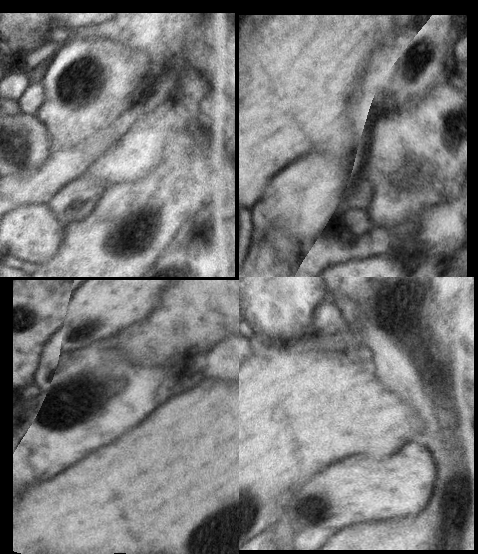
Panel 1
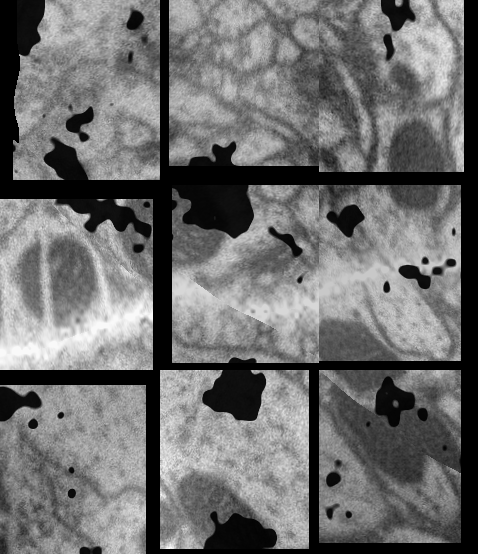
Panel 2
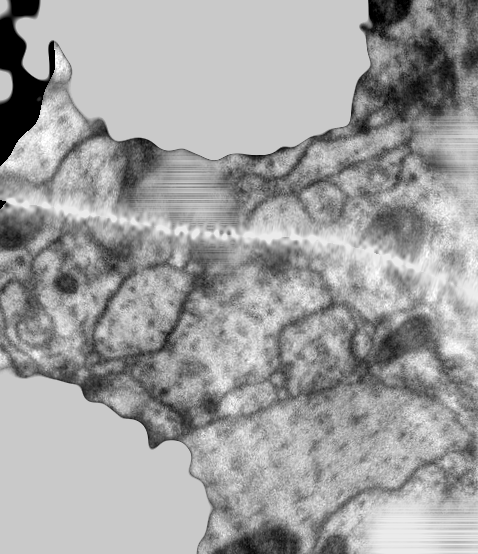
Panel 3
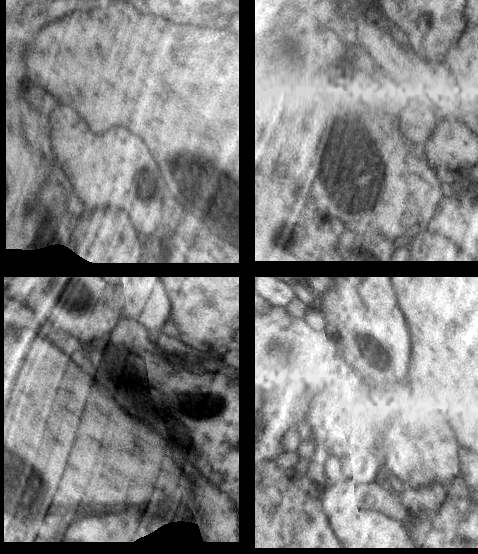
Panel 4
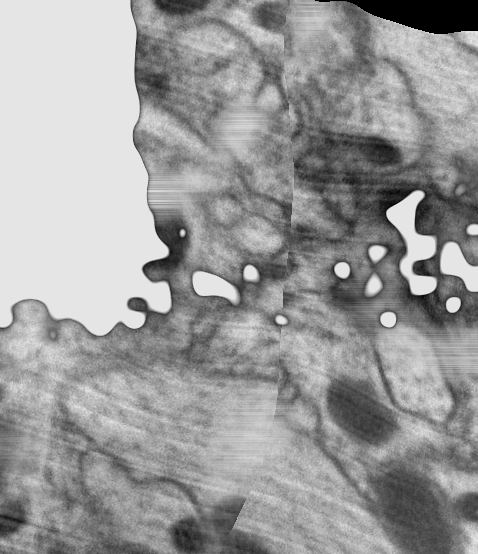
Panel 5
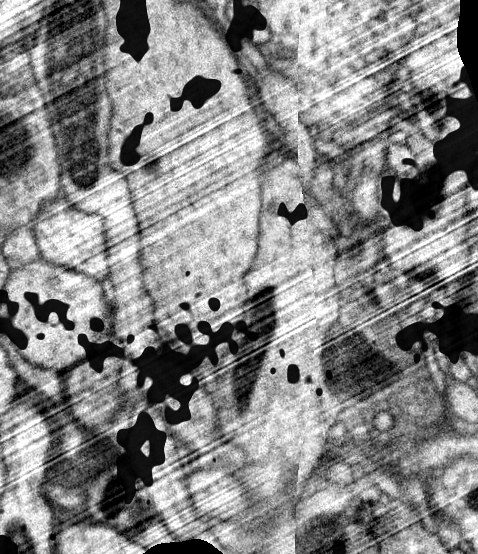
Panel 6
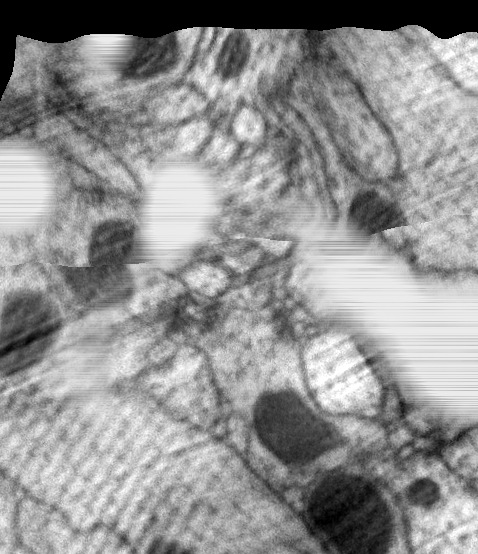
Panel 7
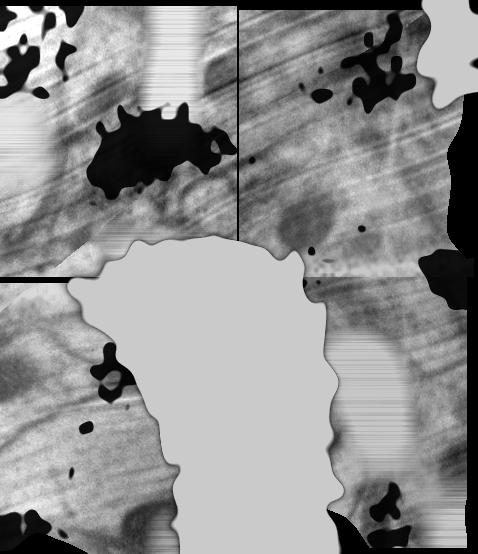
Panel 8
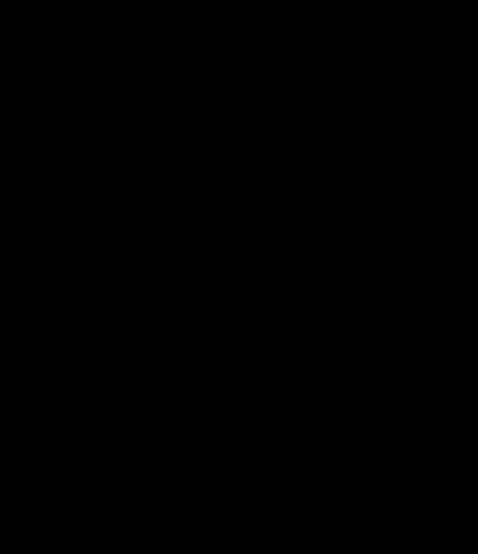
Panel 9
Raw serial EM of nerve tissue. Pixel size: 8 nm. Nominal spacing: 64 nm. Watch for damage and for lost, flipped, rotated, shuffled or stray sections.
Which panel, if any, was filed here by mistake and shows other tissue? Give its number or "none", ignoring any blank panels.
6

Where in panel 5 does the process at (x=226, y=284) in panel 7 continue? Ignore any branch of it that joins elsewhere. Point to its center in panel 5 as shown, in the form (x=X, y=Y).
(x=257, y=239)

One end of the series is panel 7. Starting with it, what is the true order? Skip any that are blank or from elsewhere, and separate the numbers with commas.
7, 2, 5, 4, 3, 8, 1

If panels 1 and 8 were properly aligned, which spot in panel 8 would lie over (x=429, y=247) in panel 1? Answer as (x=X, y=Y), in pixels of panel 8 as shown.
(x=128, y=226)

